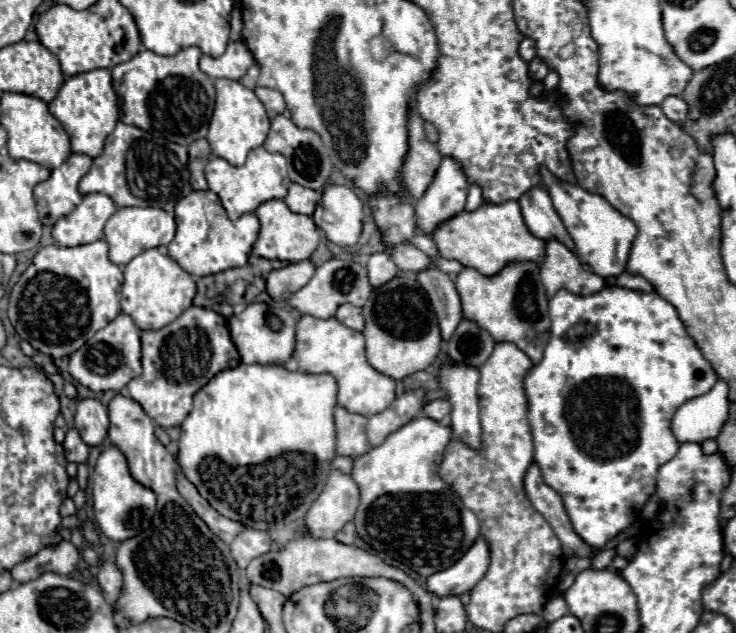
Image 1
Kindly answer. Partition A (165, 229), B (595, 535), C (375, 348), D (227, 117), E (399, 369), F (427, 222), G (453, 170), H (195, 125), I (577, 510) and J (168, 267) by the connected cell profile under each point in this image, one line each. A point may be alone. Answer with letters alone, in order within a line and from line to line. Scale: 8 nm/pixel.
A
B I
C E
D
F G
H
J

